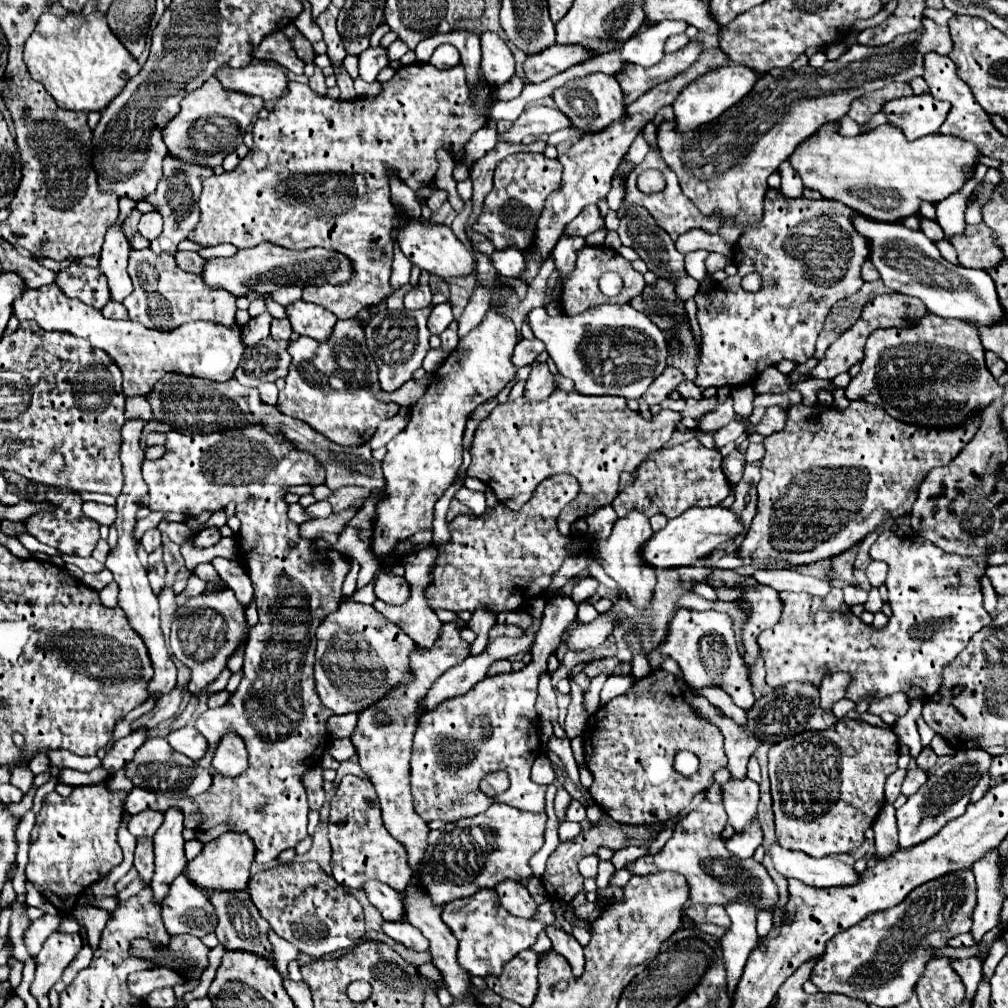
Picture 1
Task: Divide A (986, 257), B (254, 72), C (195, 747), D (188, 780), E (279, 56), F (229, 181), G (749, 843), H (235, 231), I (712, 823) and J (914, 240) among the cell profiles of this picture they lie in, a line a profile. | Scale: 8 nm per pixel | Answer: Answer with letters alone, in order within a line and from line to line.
A
B
C
D
E
F H
G
I
J

